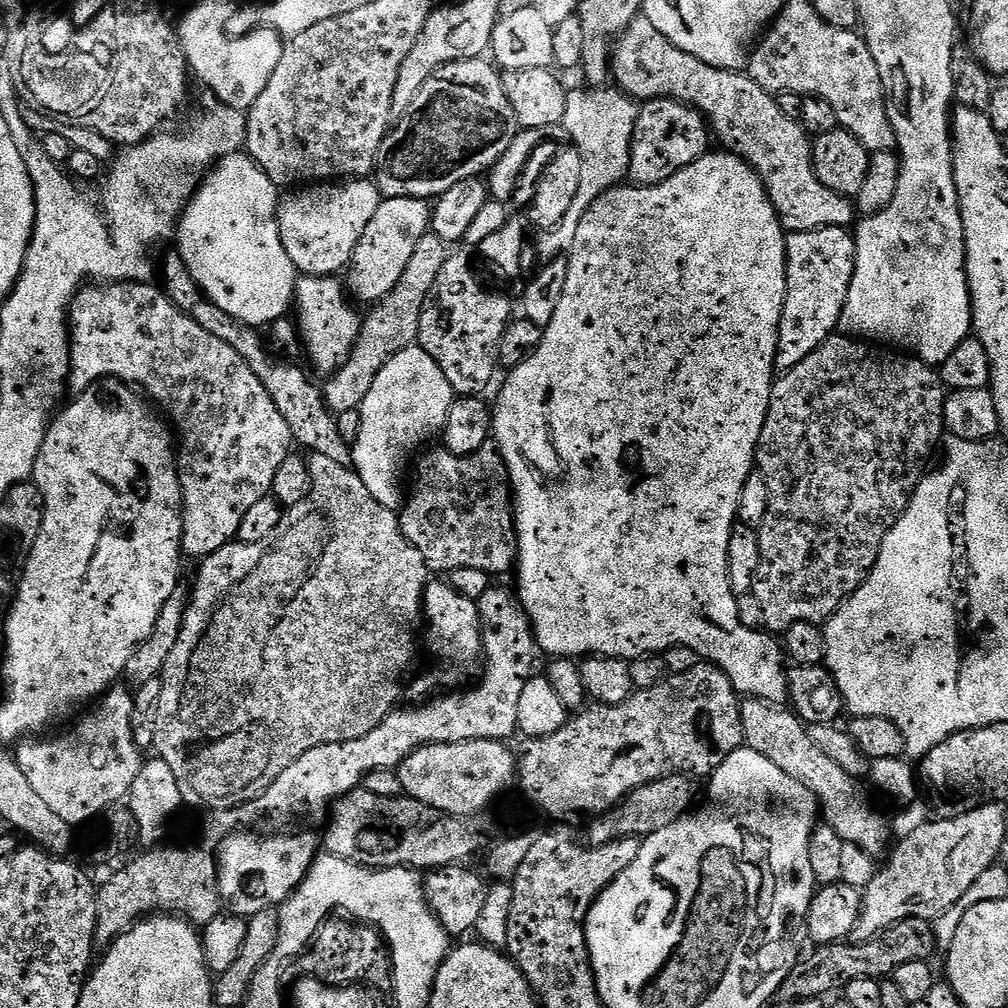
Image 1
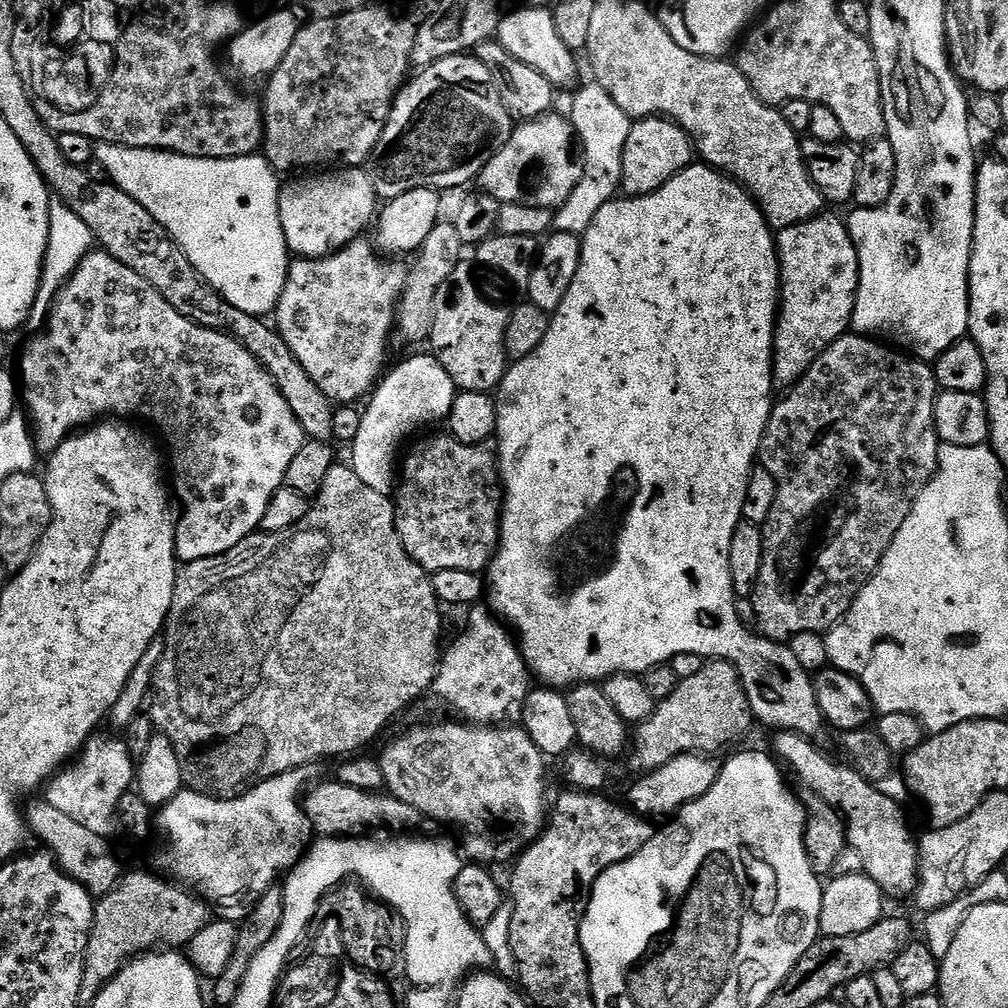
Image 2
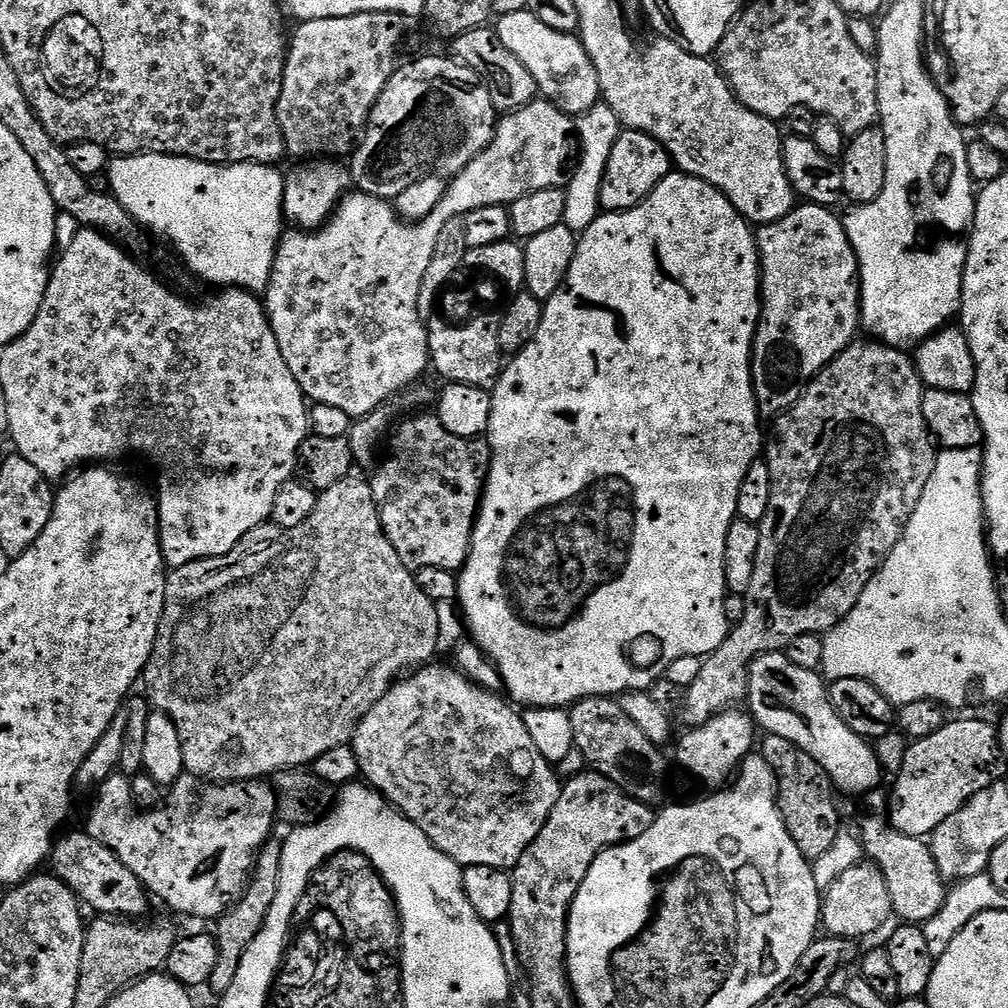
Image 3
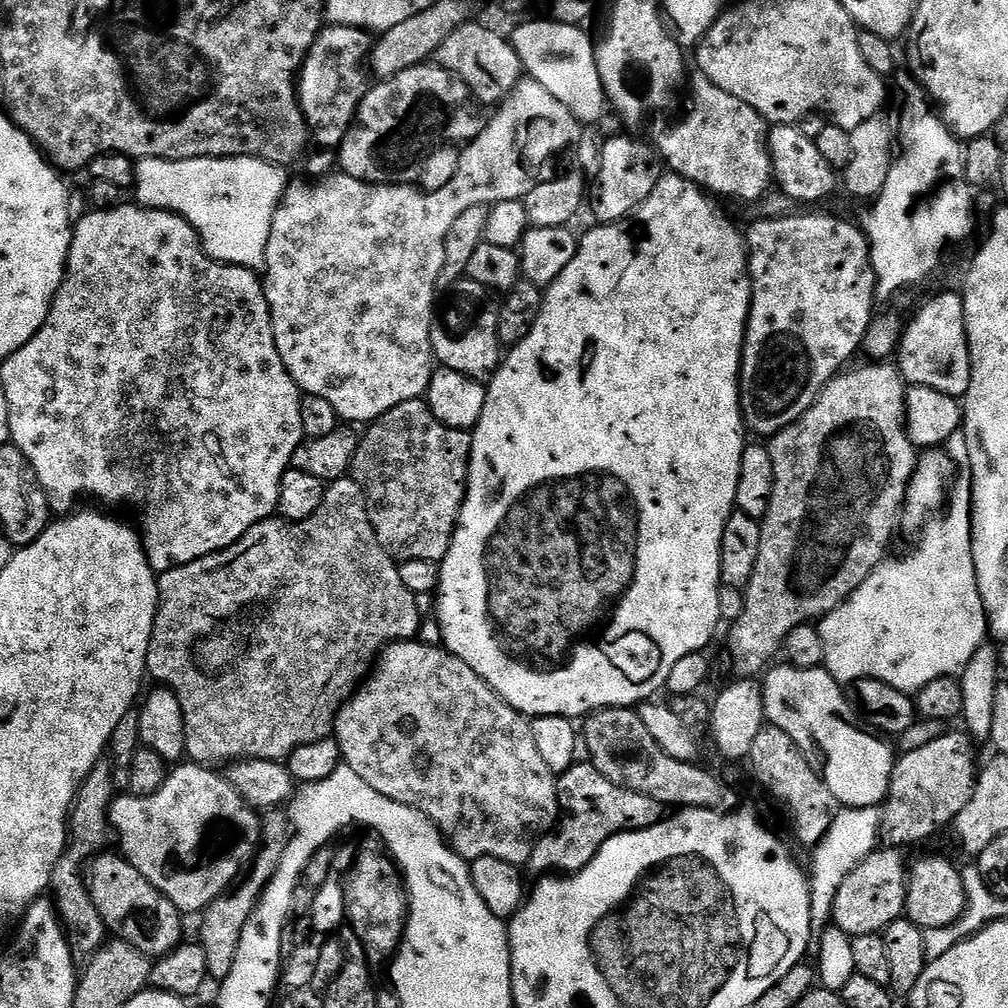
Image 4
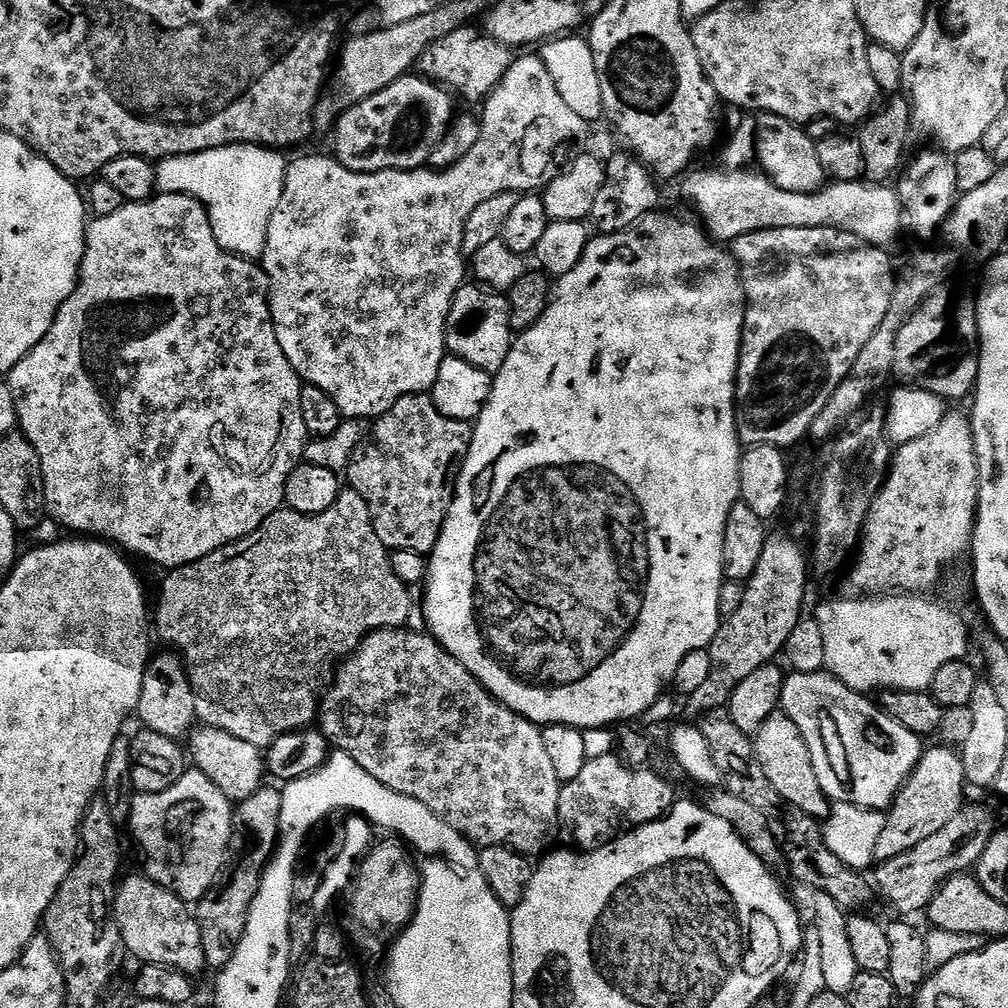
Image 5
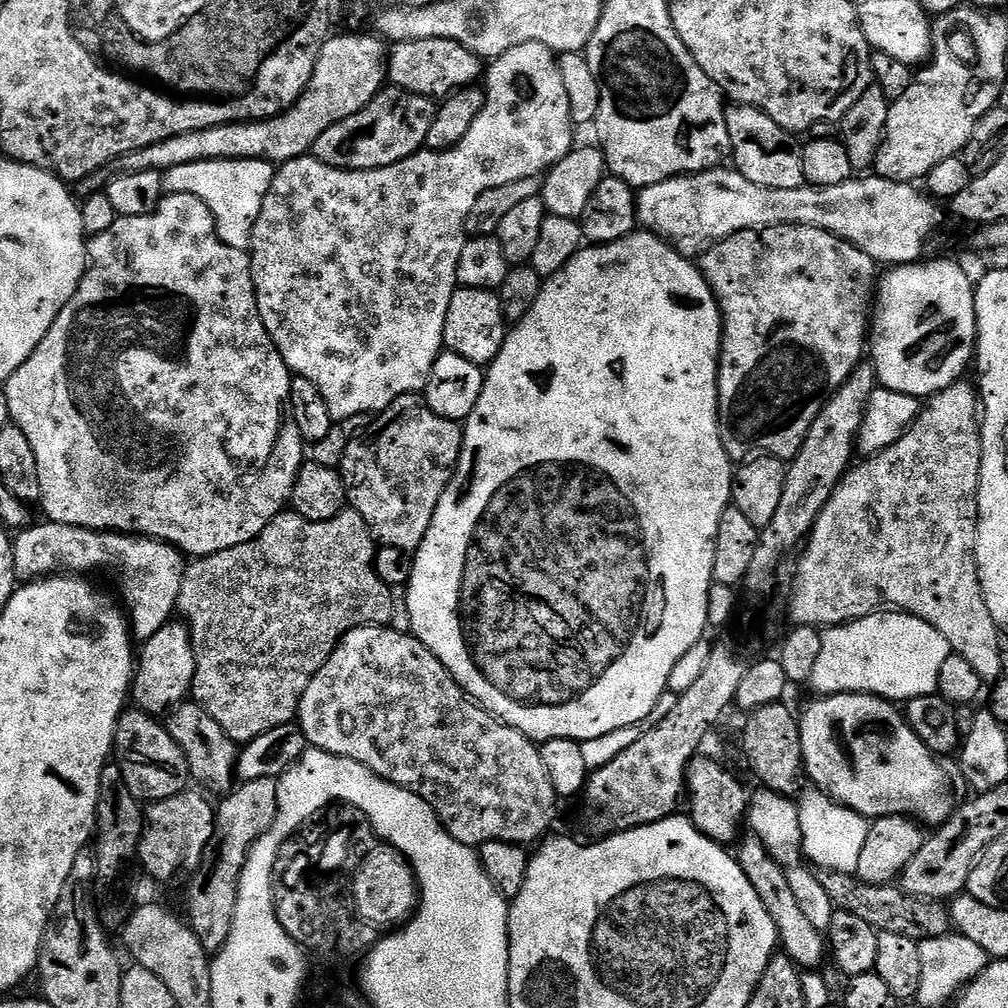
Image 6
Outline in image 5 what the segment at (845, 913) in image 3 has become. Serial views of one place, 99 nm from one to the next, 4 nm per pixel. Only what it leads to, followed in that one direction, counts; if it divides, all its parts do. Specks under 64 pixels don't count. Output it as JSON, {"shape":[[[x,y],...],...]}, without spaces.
{"shape":[[[965,803],[964,807],[937,830],[930,838],[922,838],[914,850],[906,850],[906,854],[898,854],[898,858],[879,861],[871,869],[870,884],[888,904],[893,904],[900,912],[920,912],[927,909],[932,895],[940,889],[952,876],[959,876],[975,869],[980,855],[996,835],[998,825],[996,816],[984,804]]]}

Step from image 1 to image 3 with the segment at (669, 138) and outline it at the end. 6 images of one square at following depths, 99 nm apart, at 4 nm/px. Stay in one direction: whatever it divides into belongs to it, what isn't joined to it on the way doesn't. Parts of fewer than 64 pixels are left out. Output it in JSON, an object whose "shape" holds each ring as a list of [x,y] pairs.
{"shape":[[[621,131],[606,162],[601,184],[601,209],[604,212],[625,212],[638,206],[673,170],[670,154],[650,134]]]}

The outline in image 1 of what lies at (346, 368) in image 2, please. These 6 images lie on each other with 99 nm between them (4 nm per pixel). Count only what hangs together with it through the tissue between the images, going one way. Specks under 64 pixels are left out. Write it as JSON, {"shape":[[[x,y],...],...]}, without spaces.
{"shape":[[[335,275],[304,276],[296,282],[294,323],[298,329],[298,340],[308,351],[309,362],[323,374],[336,373],[350,358],[362,323],[361,313],[352,309],[353,301],[345,285],[340,285],[338,280]]]}

